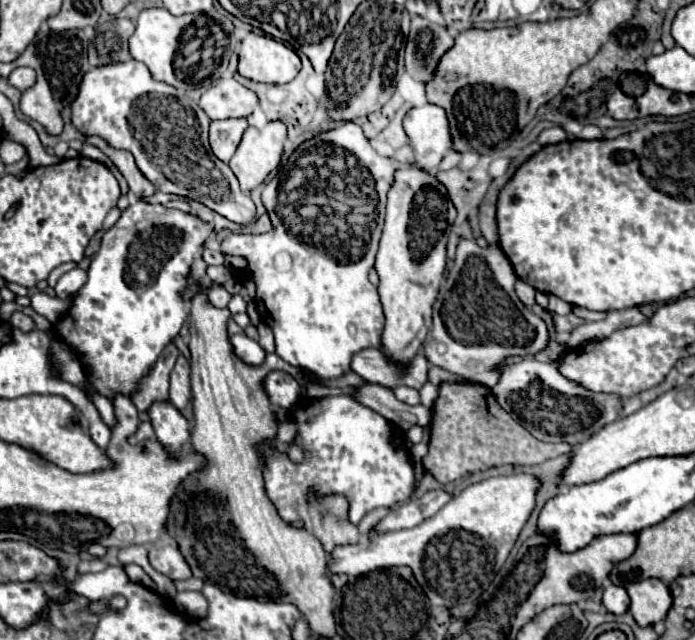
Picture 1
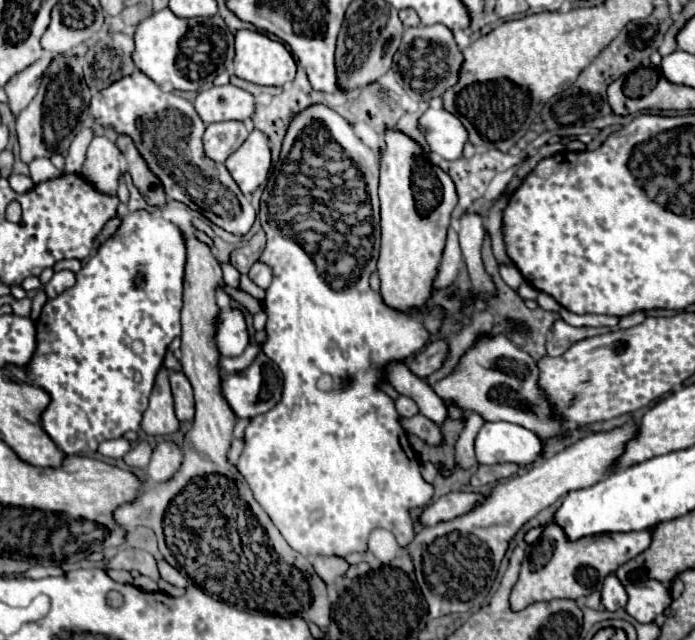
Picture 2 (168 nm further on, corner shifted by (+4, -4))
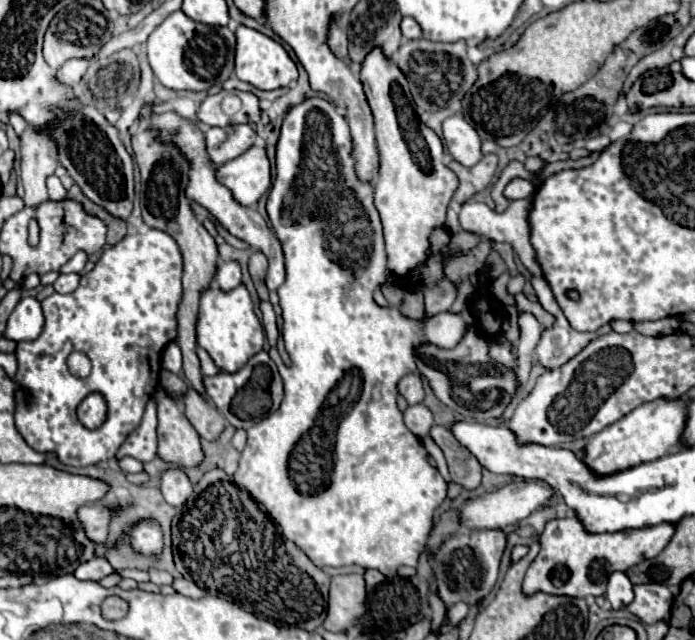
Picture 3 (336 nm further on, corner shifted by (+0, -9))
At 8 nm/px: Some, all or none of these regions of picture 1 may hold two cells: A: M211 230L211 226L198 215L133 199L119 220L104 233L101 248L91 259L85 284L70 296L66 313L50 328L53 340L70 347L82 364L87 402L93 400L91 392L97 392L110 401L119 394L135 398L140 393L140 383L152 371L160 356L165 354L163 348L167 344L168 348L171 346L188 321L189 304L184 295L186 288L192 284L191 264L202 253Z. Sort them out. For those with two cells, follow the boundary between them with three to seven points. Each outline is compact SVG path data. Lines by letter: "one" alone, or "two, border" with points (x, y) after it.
A: one

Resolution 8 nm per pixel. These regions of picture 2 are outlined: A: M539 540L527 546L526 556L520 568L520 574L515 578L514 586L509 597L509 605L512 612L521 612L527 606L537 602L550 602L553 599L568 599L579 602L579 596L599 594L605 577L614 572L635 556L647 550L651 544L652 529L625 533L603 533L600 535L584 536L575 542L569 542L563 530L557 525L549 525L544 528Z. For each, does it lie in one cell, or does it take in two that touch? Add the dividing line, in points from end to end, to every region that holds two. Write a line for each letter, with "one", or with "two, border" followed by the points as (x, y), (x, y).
A: one

